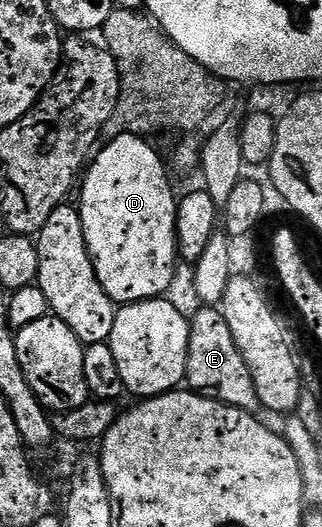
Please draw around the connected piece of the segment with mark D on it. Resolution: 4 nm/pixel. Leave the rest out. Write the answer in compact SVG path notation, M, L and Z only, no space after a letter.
M115 134L110 138L112 140L107 145L104 143L94 153L82 177L77 207L81 214L81 226L85 230L87 252L91 256L97 278L105 294L109 294L116 305L122 306L136 304L138 300L162 297L166 293L163 291L175 280L177 195L171 189L171 180L167 177L166 166L163 165L164 157L156 152L154 143L141 136L126 134Z

